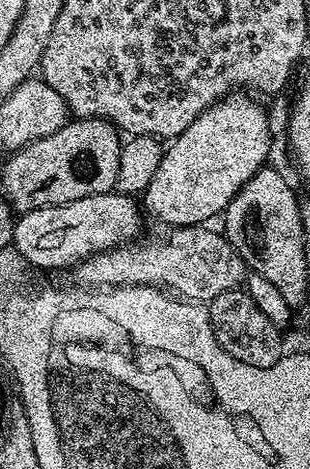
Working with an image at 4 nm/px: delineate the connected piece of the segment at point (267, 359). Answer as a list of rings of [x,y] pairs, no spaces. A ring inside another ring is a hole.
[[[235,288],[218,294],[211,299],[207,308],[214,337],[231,357],[237,358],[245,365],[267,369],[272,368],[285,354],[280,328],[273,325],[269,317],[257,308],[256,302],[246,290]]]

